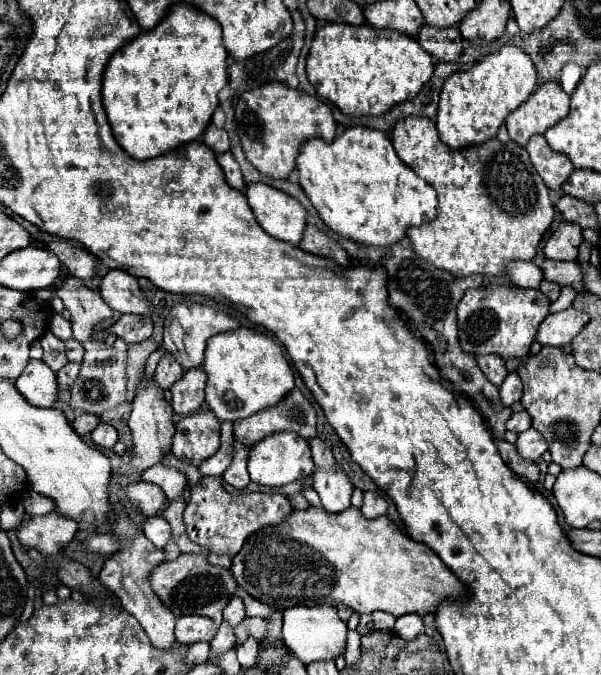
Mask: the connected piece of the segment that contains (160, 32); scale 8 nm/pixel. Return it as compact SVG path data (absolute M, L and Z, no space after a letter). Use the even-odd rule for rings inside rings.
M178 4L154 30L138 34L110 58L102 78L102 102L118 144L128 156L146 160L198 140L210 124L212 114L218 108L218 92L226 84L228 54L224 54L220 24L204 12Z

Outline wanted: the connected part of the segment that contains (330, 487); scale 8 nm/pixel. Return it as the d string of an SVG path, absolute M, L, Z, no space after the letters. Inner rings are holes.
M316 470L314 472L314 490L320 494L322 508L330 514L344 512L350 508L350 496L354 486L342 470Z

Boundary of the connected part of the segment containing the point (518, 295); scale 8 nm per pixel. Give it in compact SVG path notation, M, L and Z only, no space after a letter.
M486 286L468 290L458 302L458 342L464 352L474 356L498 354L504 360L522 358L530 352L530 344L540 322L548 316L550 300L540 290L520 290L508 286Z

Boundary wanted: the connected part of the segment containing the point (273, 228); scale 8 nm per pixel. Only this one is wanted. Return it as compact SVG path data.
M248 184L246 198L258 224L270 236L294 246L300 244L306 230L306 210L298 200L266 184Z

